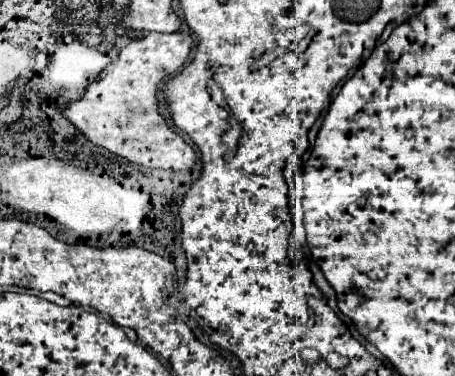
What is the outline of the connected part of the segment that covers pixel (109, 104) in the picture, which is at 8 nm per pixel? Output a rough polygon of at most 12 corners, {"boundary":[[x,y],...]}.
{"boundary":[[188,33],[130,41],[62,115],[96,147],[188,171],[194,149],[158,113]]}

